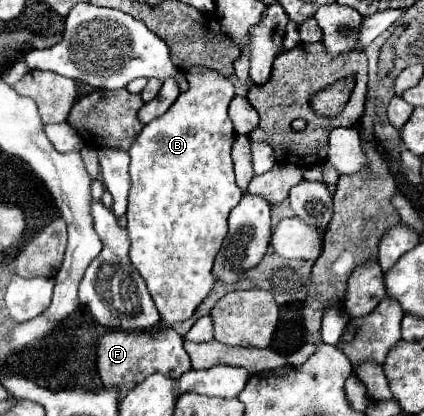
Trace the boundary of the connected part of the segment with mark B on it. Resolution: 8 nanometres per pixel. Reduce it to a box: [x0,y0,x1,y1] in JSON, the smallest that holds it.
[127,67,243,329]

